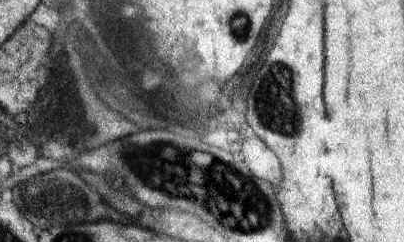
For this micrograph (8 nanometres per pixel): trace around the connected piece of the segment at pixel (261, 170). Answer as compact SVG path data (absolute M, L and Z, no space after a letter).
M250 136L248 141L244 141L241 152L244 155L245 166L252 172L252 175L273 187L280 184L282 172L279 158L266 147L266 144L258 136Z

